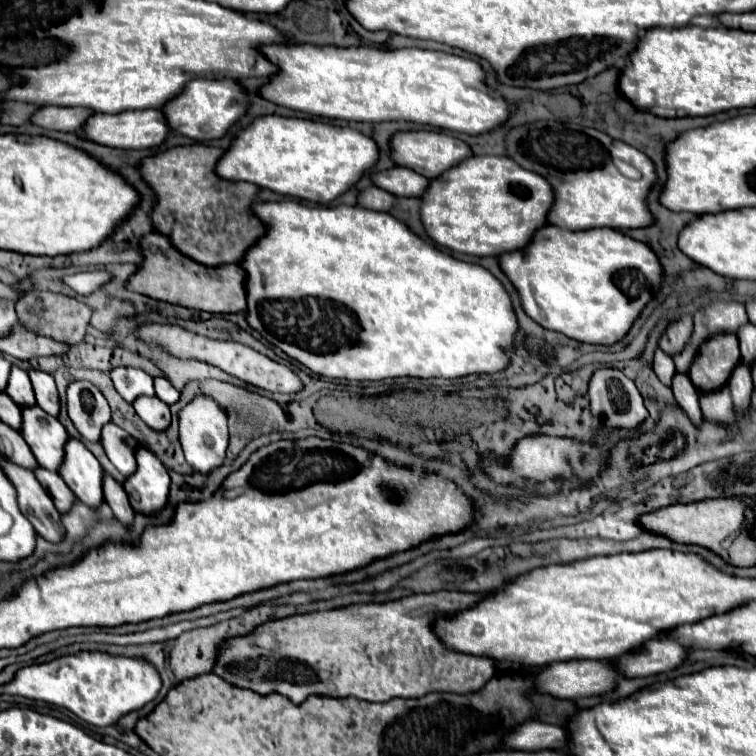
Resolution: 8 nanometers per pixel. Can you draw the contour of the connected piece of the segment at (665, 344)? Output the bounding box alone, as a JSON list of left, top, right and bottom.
[658,315,692,355]

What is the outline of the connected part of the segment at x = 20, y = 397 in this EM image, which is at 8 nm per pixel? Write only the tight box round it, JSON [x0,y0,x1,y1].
[6,367,36,407]

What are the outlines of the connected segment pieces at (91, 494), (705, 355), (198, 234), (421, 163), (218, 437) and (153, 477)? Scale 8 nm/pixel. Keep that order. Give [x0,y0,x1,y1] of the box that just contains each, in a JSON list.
[[58,437,104,507],[688,333,738,391],[140,143,264,267],[390,131,472,179],[178,395,228,473],[124,445,170,513]]

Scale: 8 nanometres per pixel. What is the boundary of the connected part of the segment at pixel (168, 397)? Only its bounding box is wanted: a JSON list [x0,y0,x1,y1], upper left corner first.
[154,377,180,405]

